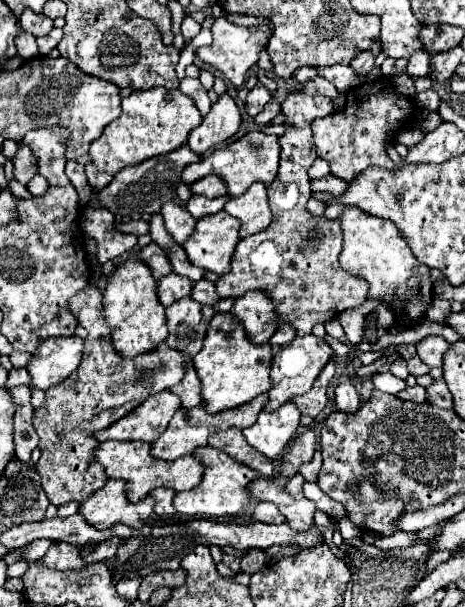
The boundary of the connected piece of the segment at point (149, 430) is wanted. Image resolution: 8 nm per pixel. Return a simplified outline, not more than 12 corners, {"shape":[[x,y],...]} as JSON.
{"shape":[[175,393],[151,395],[99,431],[99,441],[153,443],[181,409]]}

